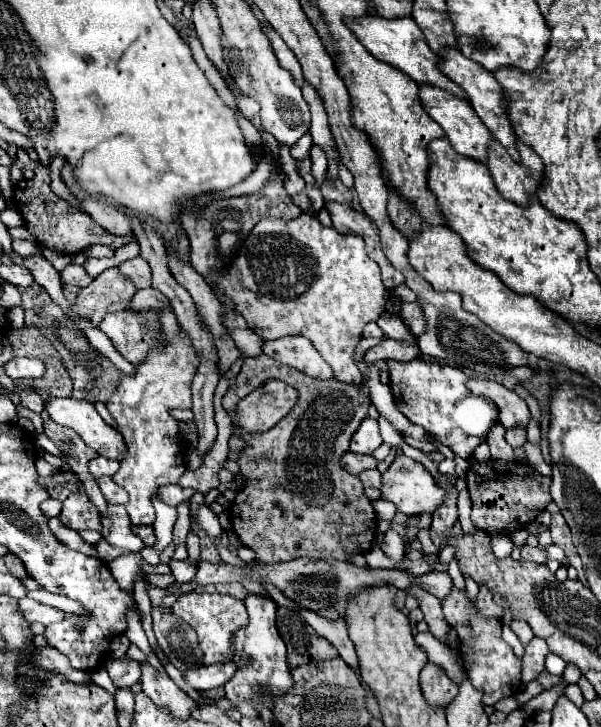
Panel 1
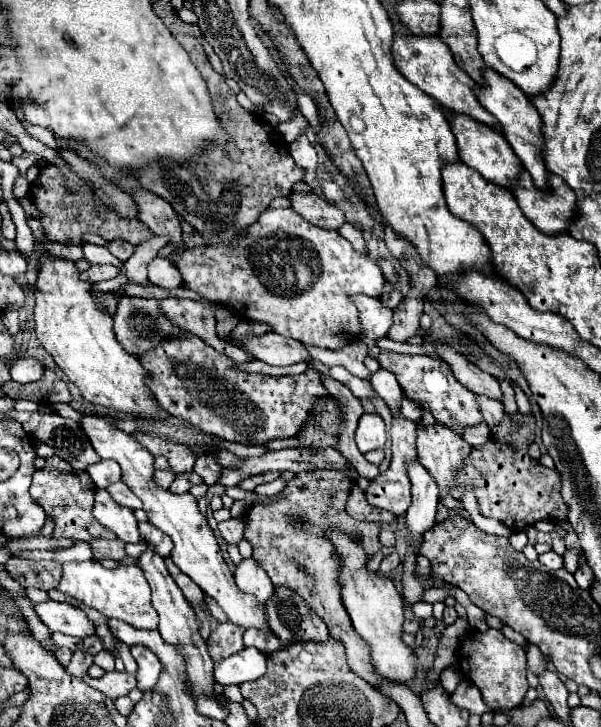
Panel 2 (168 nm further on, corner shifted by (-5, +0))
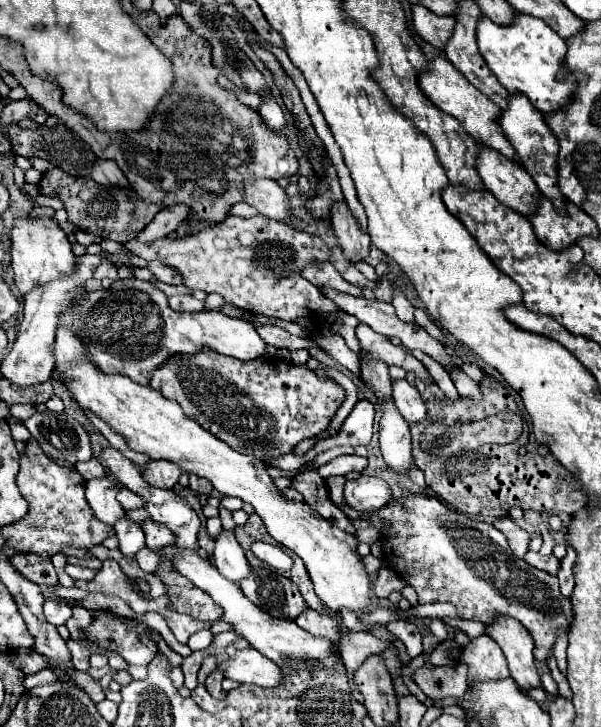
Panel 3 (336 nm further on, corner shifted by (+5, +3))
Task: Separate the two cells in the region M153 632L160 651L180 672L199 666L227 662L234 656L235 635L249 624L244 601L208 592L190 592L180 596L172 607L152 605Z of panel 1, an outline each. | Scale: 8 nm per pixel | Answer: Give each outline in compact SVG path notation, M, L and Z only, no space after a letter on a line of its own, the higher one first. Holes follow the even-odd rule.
M193 591L175 600L171 609L176 617L190 624L190 627L195 630L203 652L203 665L227 662L233 658L235 635L237 635L238 630L249 624L244 601L222 594L208 592L201 594Z
M152 605L153 632L160 651L180 672L203 665L203 652L190 624L173 614L171 607Z

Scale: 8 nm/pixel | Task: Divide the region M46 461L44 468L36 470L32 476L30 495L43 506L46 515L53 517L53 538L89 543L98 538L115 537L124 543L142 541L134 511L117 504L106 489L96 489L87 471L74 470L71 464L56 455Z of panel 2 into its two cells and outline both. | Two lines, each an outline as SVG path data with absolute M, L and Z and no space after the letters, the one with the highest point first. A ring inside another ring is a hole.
M56 455L46 461L44 468L36 470L32 476L30 495L43 506L46 515L53 517L54 530L51 536L89 543L98 538L114 539L116 534L102 526L92 514L96 487L87 471L74 470L71 464Z
M96 489L92 514L120 541L132 544L142 541L134 511L117 504L106 489Z

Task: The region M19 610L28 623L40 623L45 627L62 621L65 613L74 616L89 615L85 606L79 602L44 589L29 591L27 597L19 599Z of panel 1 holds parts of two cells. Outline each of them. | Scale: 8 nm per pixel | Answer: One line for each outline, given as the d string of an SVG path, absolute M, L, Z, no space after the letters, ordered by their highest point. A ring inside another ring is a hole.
M44 589L29 591L27 597L42 604L52 606L57 610L61 610L61 612L74 614L74 616L89 615L89 612L85 609L85 606L81 606L79 602L71 600L67 596L50 593Z
M29 597L19 599L19 610L28 623L40 623L45 627L60 622L65 617L65 612L31 600Z

